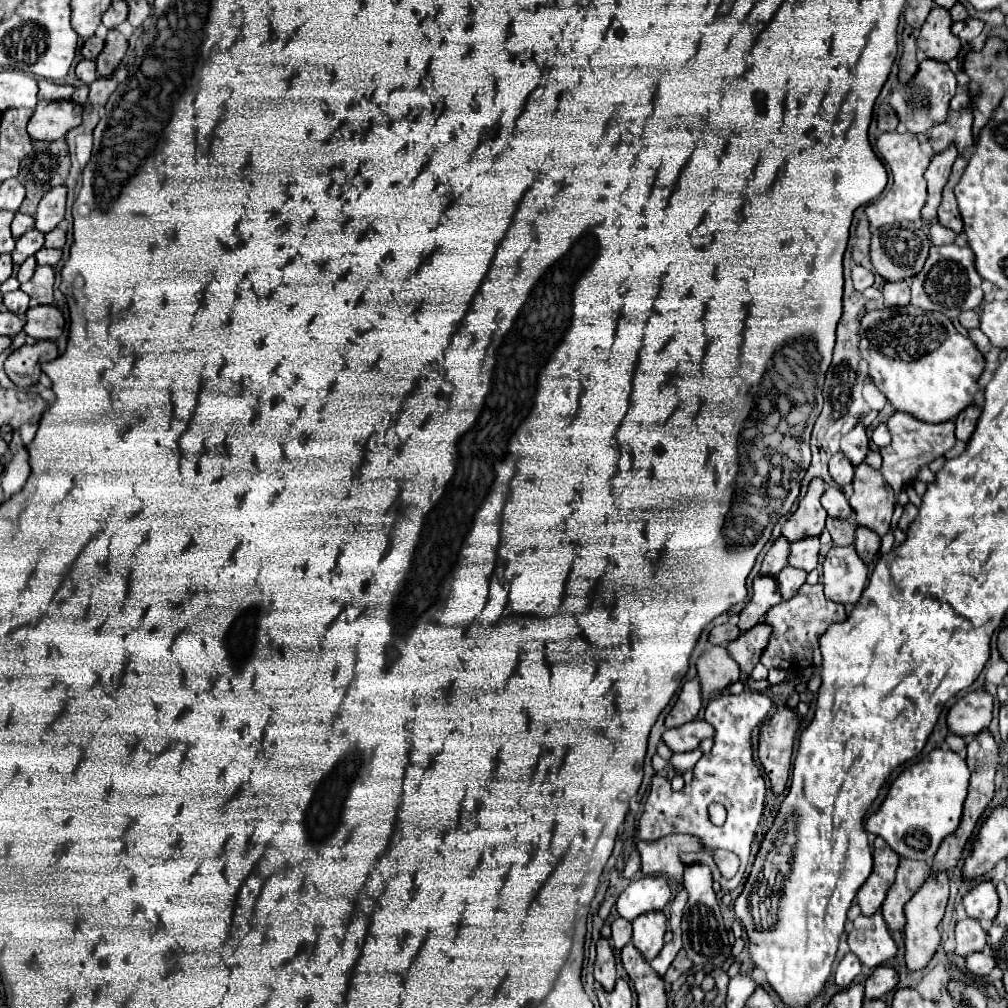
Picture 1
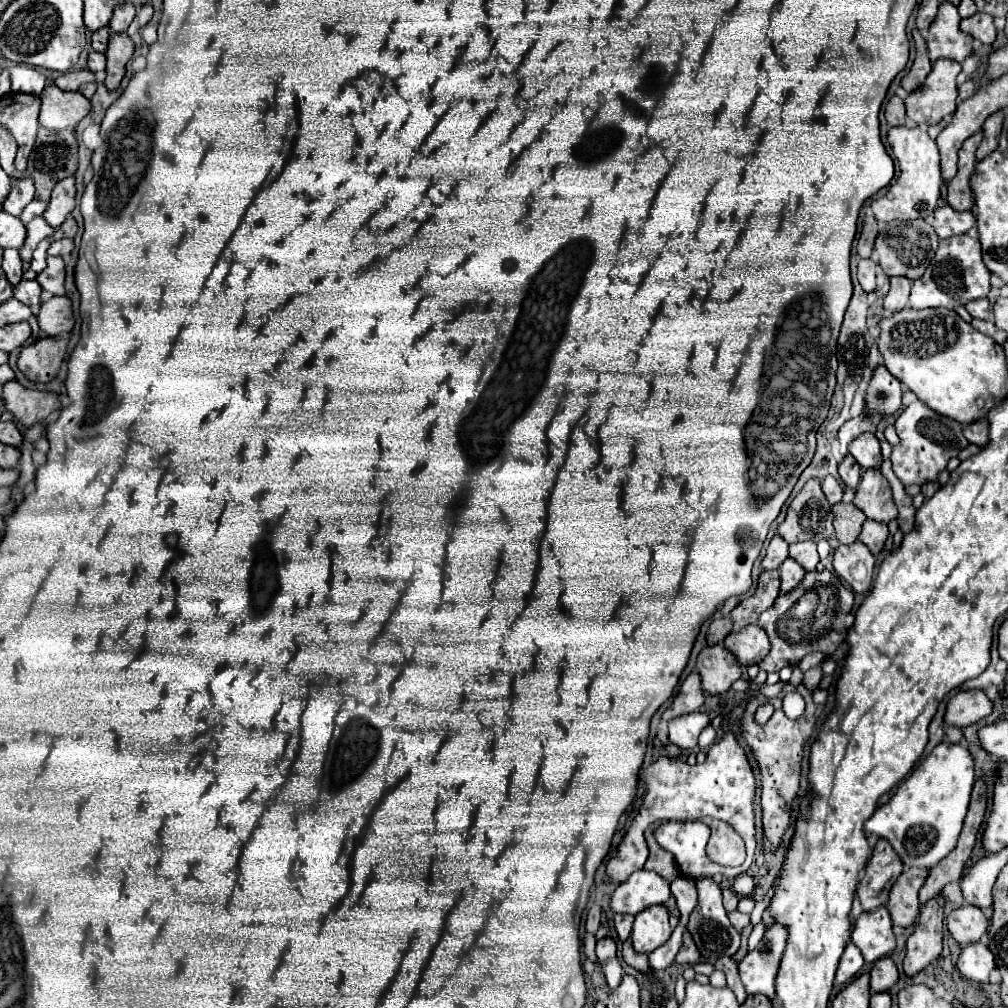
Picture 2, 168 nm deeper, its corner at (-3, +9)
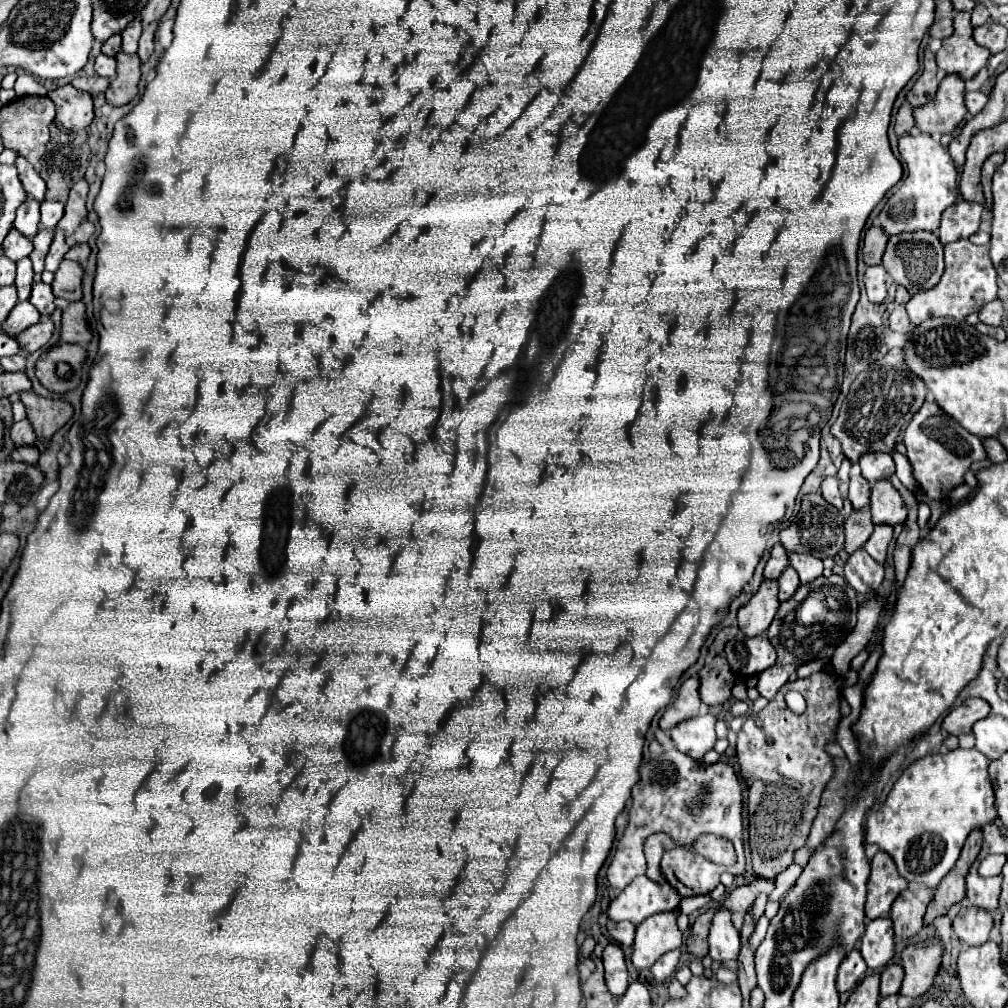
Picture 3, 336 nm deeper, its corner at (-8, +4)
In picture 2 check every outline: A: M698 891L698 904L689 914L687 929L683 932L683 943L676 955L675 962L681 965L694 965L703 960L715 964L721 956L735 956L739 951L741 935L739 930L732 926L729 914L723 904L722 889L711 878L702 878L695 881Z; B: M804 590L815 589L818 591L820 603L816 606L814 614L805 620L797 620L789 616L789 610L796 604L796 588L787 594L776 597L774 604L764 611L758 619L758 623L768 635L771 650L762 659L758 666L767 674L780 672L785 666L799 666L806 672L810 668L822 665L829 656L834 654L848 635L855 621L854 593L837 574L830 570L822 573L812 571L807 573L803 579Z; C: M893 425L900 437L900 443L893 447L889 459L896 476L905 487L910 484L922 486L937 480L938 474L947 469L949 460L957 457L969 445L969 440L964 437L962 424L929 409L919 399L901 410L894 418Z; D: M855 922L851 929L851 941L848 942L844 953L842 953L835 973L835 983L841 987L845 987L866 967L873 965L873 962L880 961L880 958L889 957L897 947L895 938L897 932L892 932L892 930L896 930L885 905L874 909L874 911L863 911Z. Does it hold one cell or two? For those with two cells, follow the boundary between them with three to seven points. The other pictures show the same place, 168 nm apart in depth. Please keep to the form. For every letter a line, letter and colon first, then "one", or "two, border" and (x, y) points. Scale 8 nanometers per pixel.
A: two, border (686, 929), (700, 953), (701, 959)
B: two, border (829, 655), (820, 650), (810, 651), (799, 662), (799, 665)
C: one
D: two, border (851, 941), (859, 950), (866, 966)

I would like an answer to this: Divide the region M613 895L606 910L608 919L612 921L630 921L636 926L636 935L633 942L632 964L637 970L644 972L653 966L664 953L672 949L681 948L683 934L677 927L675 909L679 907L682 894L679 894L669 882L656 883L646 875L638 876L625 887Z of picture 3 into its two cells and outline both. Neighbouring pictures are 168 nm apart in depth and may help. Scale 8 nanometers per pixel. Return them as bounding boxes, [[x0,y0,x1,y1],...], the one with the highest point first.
[[606,875,682,926],[631,912,683,971]]

